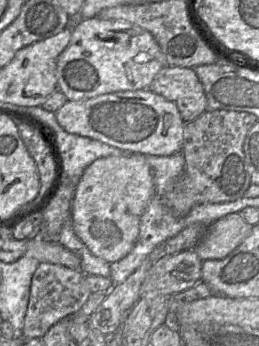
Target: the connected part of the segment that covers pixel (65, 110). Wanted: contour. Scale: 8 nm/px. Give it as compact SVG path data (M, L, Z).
M148 88L108 93L79 101L68 100L55 112L55 115L60 126L68 133L99 140L123 152L153 156L171 156L183 152L186 122L183 120L177 105Z

